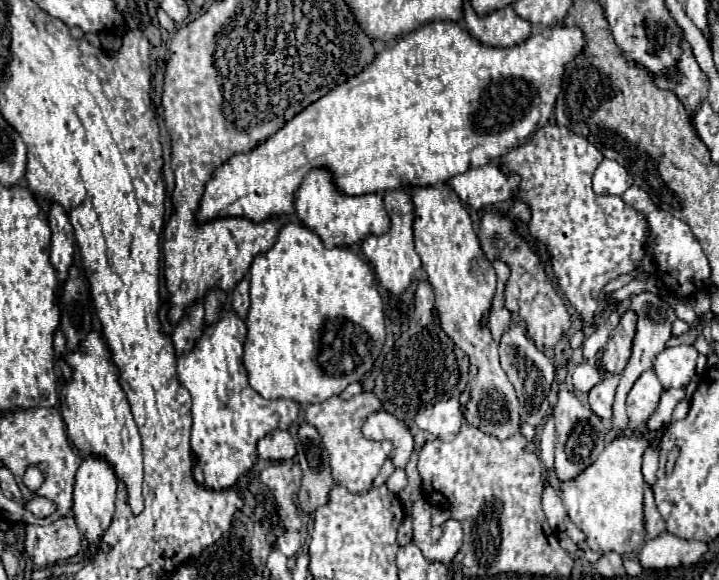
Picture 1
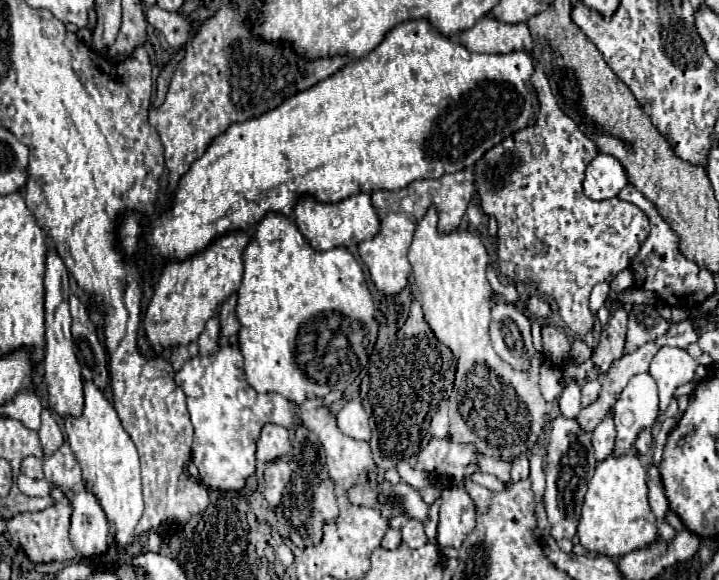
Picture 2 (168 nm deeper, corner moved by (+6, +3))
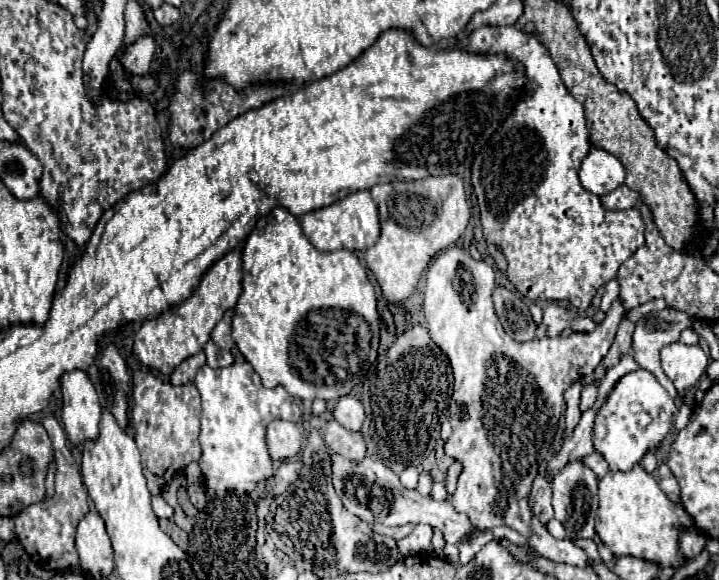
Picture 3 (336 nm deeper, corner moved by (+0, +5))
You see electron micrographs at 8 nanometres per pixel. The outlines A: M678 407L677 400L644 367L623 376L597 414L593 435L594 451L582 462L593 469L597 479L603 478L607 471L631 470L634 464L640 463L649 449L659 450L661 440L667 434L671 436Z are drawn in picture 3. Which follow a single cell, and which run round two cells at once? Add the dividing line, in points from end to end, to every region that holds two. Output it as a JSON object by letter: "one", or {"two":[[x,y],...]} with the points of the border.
{"A":{"two":[[594,450],[596,449],[600,453],[610,470]]}}

